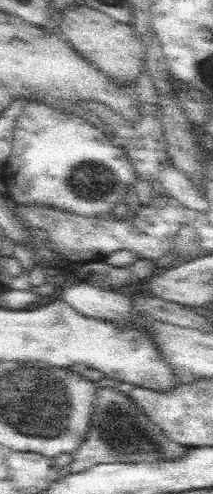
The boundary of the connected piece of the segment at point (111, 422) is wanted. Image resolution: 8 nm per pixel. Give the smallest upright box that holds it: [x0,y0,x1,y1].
[66,388,186,474]

